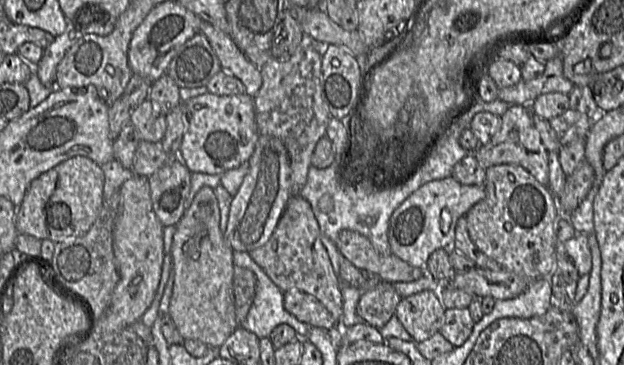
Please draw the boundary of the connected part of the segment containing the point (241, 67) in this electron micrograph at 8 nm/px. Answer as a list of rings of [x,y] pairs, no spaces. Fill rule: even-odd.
[[[203,20],[200,32],[206,36],[213,48],[221,70],[237,77],[244,84],[245,93],[254,97],[262,85],[260,69],[236,46],[229,34]]]

